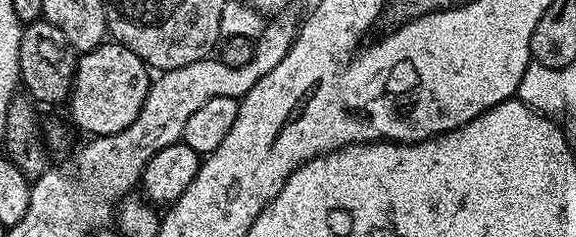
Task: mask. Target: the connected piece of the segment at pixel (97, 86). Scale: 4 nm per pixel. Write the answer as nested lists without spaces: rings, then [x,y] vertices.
[[[105,43],[88,53],[79,54],[66,108],[73,123],[82,132],[88,133],[84,135],[114,135],[138,119],[138,111],[142,111],[142,103],[146,103],[152,82],[148,66],[138,59],[138,55],[134,55],[134,51],[124,45]]]

